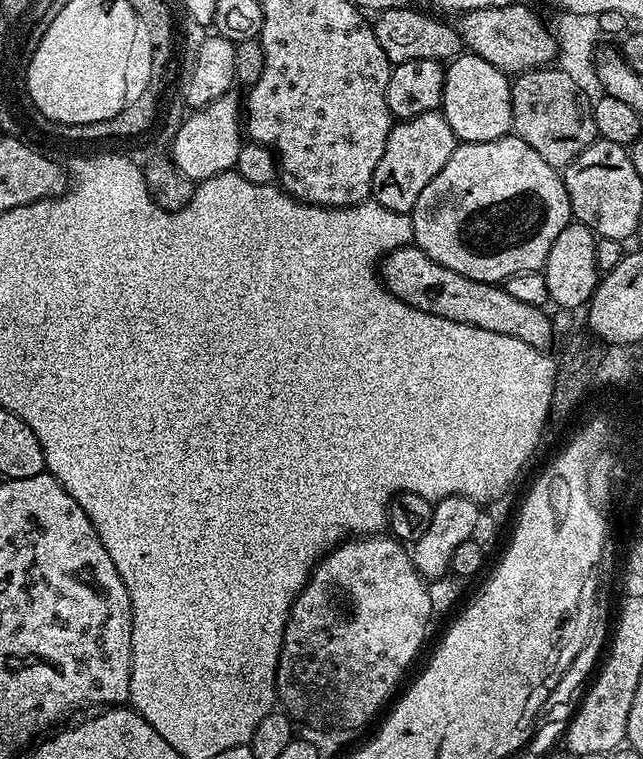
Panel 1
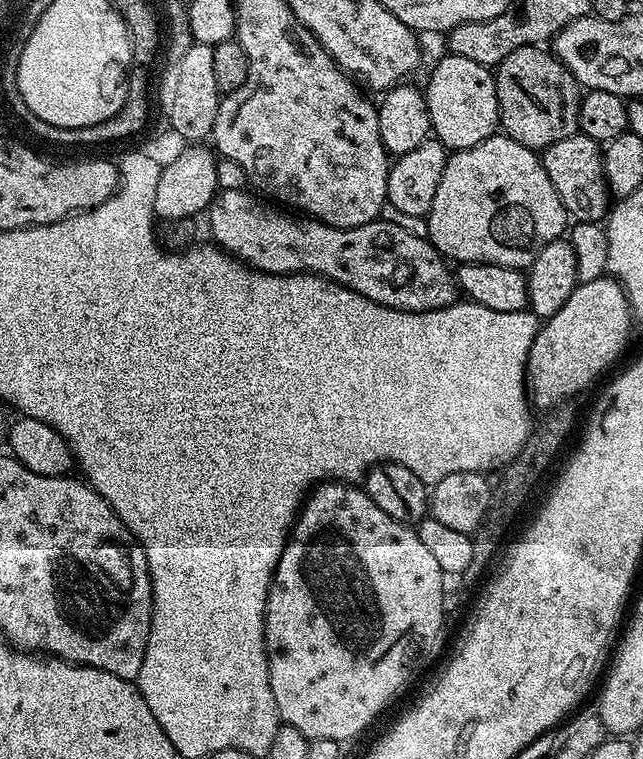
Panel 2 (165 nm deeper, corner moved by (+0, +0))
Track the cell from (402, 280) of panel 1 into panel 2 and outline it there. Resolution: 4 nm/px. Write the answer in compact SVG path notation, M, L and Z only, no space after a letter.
M248 190L220 192L206 212L208 224L212 227L211 239L229 256L235 256L236 259L244 261L248 267L257 268L260 272L269 272L275 276L291 276L300 273L322 276L325 280L333 280L335 284L341 284L344 288L370 298L370 302L378 302L382 306L390 306L403 312L433 312L457 303L458 285L453 269L449 261L433 246L431 240L418 234L410 234L410 230L379 218L362 226L335 228L329 224L323 224L320 220L301 218L271 203L263 204L259 200L261 199L259 195L256 197L251 194L256 195Z

